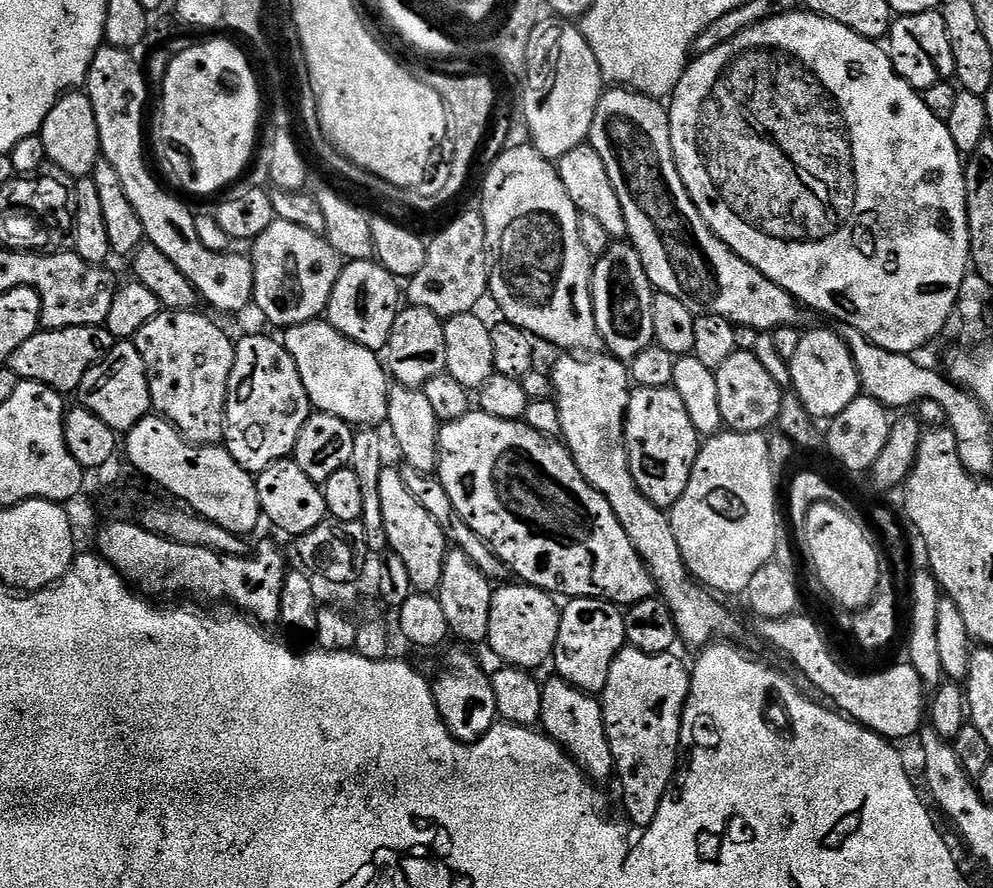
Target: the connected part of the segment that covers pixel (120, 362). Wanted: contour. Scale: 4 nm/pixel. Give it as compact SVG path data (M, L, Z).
M117 342L102 360L94 365L82 378L78 389L79 403L90 410L110 430L117 434L126 434L153 411L152 399L150 398L150 386L146 366L142 362L142 354L138 354L135 343Z

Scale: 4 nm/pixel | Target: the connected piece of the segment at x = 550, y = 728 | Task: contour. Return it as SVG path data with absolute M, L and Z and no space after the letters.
M559 678L544 680L541 687L541 716L544 735L559 744L580 771L593 782L613 779L616 763L604 725L604 710L595 695L583 692Z

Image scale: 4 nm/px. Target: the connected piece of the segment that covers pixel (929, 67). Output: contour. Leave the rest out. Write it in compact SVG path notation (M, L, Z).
M943 11L896 16L886 37L886 51L896 72L917 90L932 88L939 80L955 77L956 63Z

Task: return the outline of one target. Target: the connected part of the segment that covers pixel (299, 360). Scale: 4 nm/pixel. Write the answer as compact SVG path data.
M323 319L287 329L282 343L290 358L294 358L294 366L298 366L309 405L315 411L342 418L353 426L380 426L385 423L390 376L377 353L346 338L333 324Z

